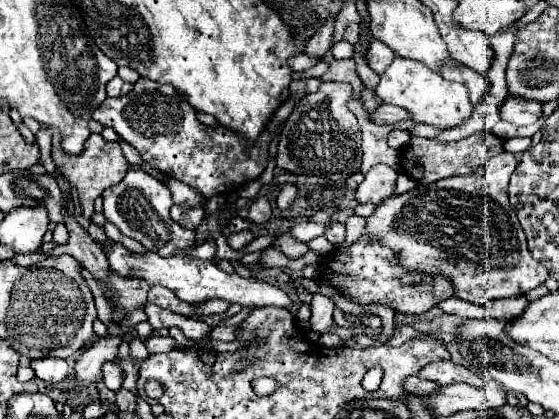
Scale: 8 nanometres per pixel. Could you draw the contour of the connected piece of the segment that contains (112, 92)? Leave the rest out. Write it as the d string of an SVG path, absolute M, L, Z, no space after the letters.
M115 76L109 84L107 84L107 96L109 98L117 98L117 96L125 96L127 92L131 92L133 84L129 82L123 82L119 76Z

